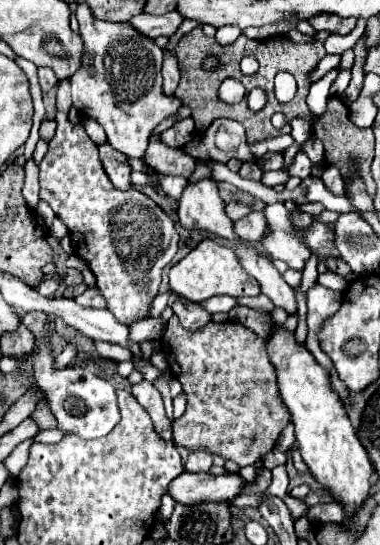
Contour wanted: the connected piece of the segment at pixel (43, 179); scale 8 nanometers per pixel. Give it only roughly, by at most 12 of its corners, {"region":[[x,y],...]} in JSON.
{"region":[[69,121],[39,163],[41,199],[69,227],[119,323],[149,317],[177,253],[173,219],[113,187]]}

